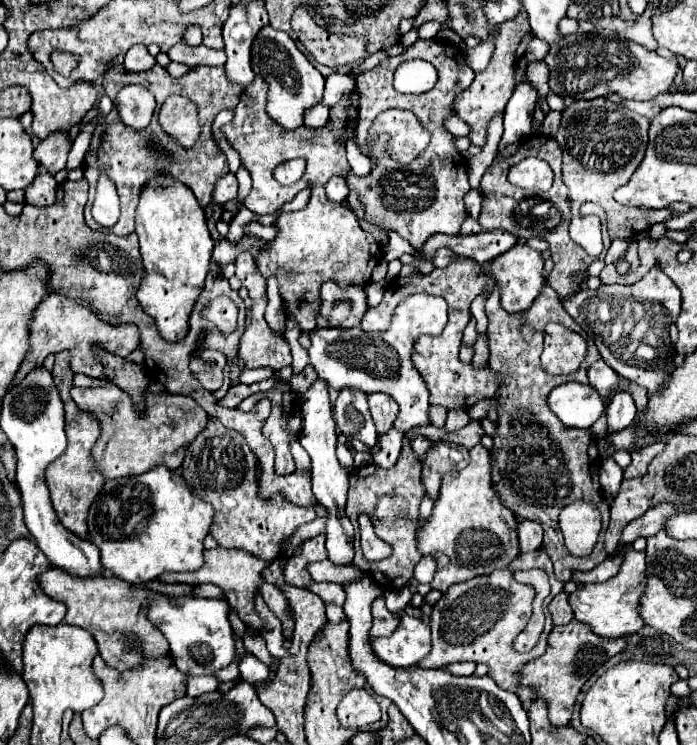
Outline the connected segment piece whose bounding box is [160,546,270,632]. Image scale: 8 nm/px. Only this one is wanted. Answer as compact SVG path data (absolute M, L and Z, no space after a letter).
M218 546L218 548L212 548L212 550L206 550L206 552L204 552L204 566L202 566L198 572L162 574L160 580L170 582L170 584L184 582L184 584L192 584L192 586L194 586L194 584L200 584L200 582L212 582L212 584L224 588L226 600L228 600L230 606L236 610L238 618L240 618L246 626L250 626L250 628L254 628L254 630L260 632L262 626L264 626L264 622L262 622L262 618L258 616L258 610L256 610L254 602L256 602L256 592L258 592L260 582L262 582L262 572L264 572L264 568L268 568L268 566L270 566L270 562L260 560L260 558L256 558L256 556L250 554L250 552L234 550L234 548L230 550L230 548Z

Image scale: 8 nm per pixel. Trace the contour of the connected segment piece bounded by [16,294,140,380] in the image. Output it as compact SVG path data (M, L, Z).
M50 294L46 300L42 300L42 304L36 310L34 322L32 322L32 334L30 334L30 352L24 358L20 370L16 372L16 380L20 380L20 376L24 376L24 372L28 372L28 368L34 368L36 364L42 364L44 358L48 354L56 354L60 350L70 350L72 352L72 370L74 372L82 372L94 378L102 378L104 372L102 370L94 370L94 364L98 366L98 362L94 360L94 344L102 344L106 346L110 352L116 352L120 356L128 356L132 350L136 350L136 346L140 346L140 330L136 328L136 324L110 324L102 318L98 318L98 314L88 308L88 304L80 304L78 300L72 300L70 296L60 296L60 294Z

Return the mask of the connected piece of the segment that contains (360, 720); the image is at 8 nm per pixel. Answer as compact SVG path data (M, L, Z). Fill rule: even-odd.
M366 690L348 692L338 706L338 720L344 728L362 728L380 718L380 706Z

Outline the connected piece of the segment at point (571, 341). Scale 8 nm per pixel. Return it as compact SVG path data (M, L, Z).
M550 322L545 328L541 365L552 376L568 376L580 368L588 352L586 340L562 324Z

